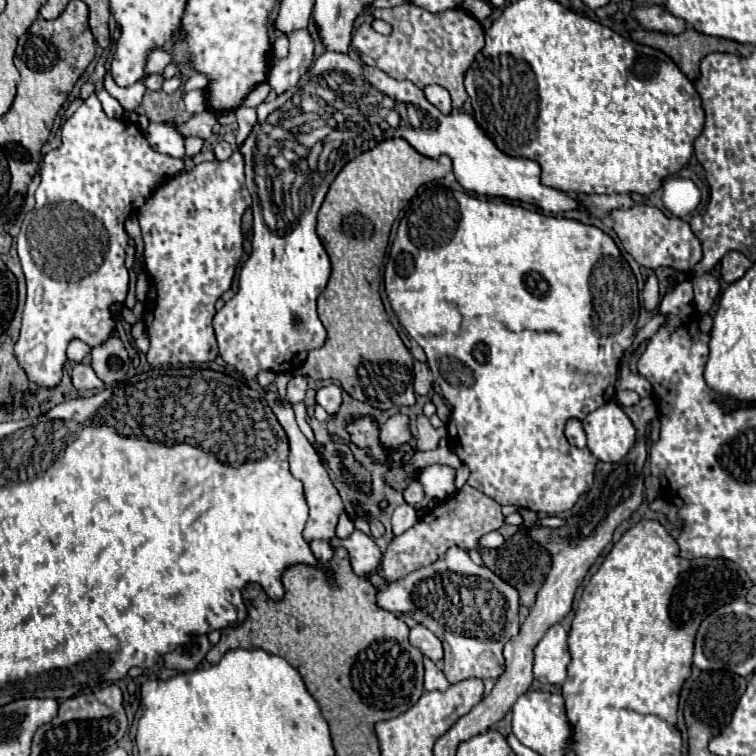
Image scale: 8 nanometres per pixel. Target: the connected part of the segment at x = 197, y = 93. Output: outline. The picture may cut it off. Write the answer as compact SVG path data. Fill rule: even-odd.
M202 89L188 91L184 97L184 103L190 113L202 113L206 109L206 93Z

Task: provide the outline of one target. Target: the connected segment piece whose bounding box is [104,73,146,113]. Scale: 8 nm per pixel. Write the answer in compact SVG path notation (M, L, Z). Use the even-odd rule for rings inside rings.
M106 73L106 75L104 75L104 87L106 87L106 91L108 91L114 99L120 101L120 105L124 107L126 113L138 113L138 107L140 107L140 103L142 103L142 95L144 95L144 91L146 91L144 83L134 83L132 87L120 87L120 85L116 85L116 81L112 79L112 75Z

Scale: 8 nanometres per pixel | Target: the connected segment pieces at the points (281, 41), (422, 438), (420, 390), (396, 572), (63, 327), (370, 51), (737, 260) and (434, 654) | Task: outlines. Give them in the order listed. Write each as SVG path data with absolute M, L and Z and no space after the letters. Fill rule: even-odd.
M286 36L278 37L272 45L272 50L276 57L284 59L288 55L289 51L289 40Z
M424 415L416 417L416 429L418 429L418 437L416 437L418 445L416 445L416 449L422 449L422 451L436 449L438 441L442 437L446 437L446 427L444 429L434 429Z
M414 361L414 373L416 373L414 391L418 395L428 395L430 389L432 389L432 375L430 375L428 365L426 363L420 363L420 361Z
M464 485L456 491L456 495L440 501L434 509L430 509L414 527L404 531L400 537L392 537L388 541L382 557L382 575L388 583L400 581L404 579L404 575L410 575L420 567L428 567L428 563L434 563L436 559L444 559L444 551L448 551L448 547L478 551L482 549L480 537L500 529L502 525L502 507L484 493L472 489L470 485Z
M94 93L76 109L72 117L64 121L62 145L48 151L42 159L42 181L36 189L36 205L30 213L30 221L22 227L16 239L16 251L26 275L28 297L14 351L30 381L36 381L42 387L58 385L66 363L66 347L72 339L98 347L116 333L116 323L110 317L108 307L114 301L124 301L128 291L124 249L130 237L124 231L124 221L136 205L144 205L158 187L182 173L186 173L184 159L172 159L170 155L154 151L138 125L126 119L108 117Z
M412 3L392 9L376 9L376 17L390 21L394 31L390 35L380 35L372 29L372 25L360 25L352 37L352 49L360 55L360 59L370 67L382 69L394 79L408 79L420 89L432 83L442 85L452 97L454 111L460 109L466 101L462 73L484 47L482 25L462 9L430 13Z
M728 251L720 261L720 275L724 281L734 283L750 269L750 265L752 265L752 261L746 255L742 255L740 251Z
M416 625L414 629L410 629L410 643L414 647L418 647L422 651L422 655L430 657L434 663L444 659L444 647L442 647L440 639L436 635L432 635L432 631L428 631L424 625Z

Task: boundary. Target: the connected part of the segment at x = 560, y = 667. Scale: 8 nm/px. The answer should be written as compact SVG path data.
M560 623L552 625L534 649L534 679L550 685L564 685L566 669L570 665L570 651L566 631Z

